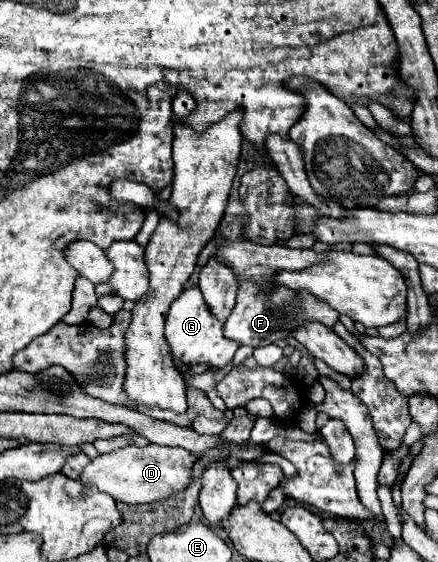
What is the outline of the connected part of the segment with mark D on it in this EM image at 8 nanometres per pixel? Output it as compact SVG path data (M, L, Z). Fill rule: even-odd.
M159 444L139 446L125 446L123 450L115 450L109 454L99 454L93 458L79 476L79 484L83 490L95 486L99 492L107 492L115 502L123 504L143 504L167 498L187 484L187 476L191 476L191 464L195 462L197 454L191 454L183 448L169 448Z

